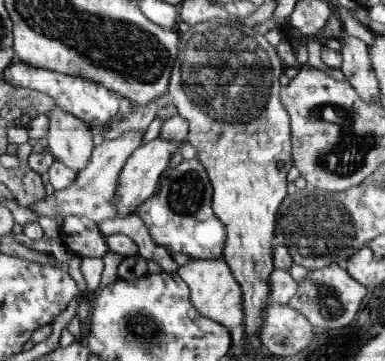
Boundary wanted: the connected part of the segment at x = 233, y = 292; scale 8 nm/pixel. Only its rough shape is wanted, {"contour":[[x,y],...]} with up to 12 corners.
{"contour":[[221,259],[177,267],[192,305],[233,331],[243,327],[242,290]]}

